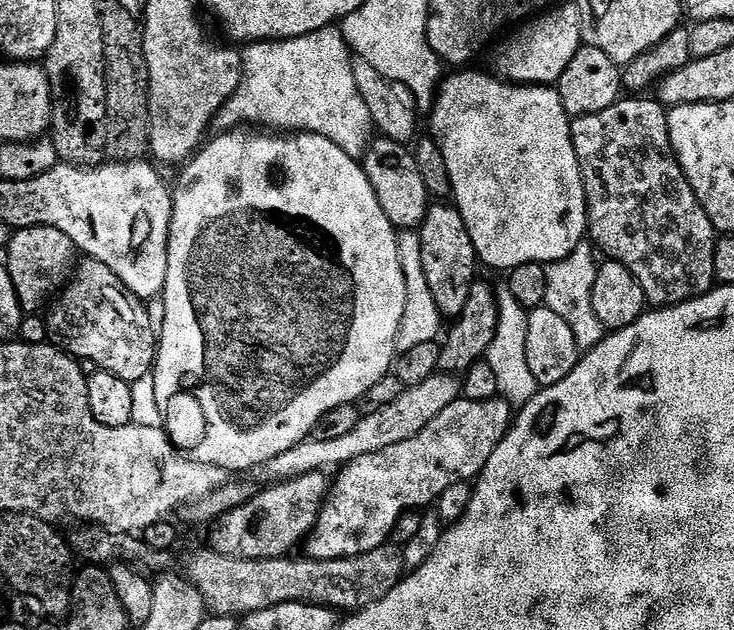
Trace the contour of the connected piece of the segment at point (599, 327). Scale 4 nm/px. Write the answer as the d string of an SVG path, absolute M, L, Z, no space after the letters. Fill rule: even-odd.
M586 240L580 242L566 258L547 265L547 290L545 307L554 310L570 326L575 340L582 352L596 348L606 335L604 324L597 316L593 306L593 288L599 268L593 245Z

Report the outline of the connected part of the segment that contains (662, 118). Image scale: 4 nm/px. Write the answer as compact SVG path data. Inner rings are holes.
M621 98L606 110L575 117L572 141L578 154L584 188L588 191L588 230L591 243L609 260L620 260L642 286L652 306L680 304L704 296L717 283L714 250L718 233L698 202L682 166L676 160L668 133L668 112L659 99Z

